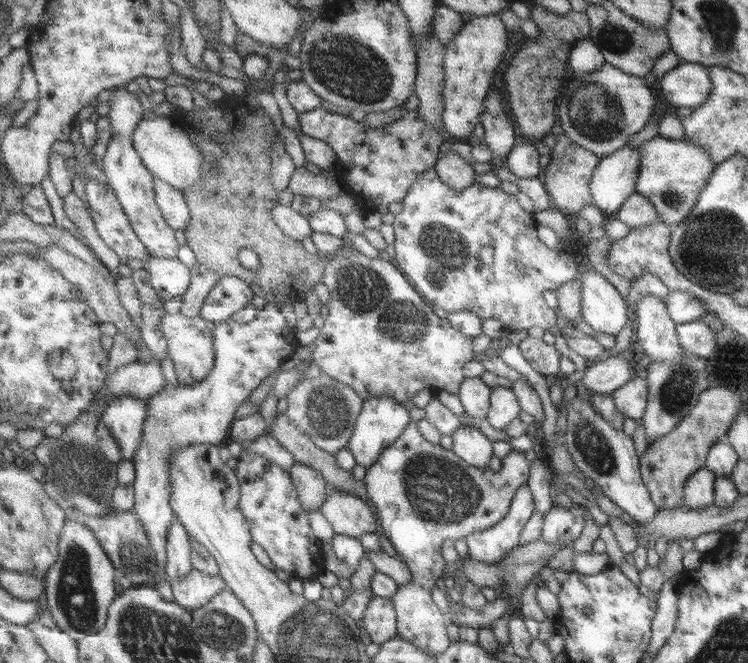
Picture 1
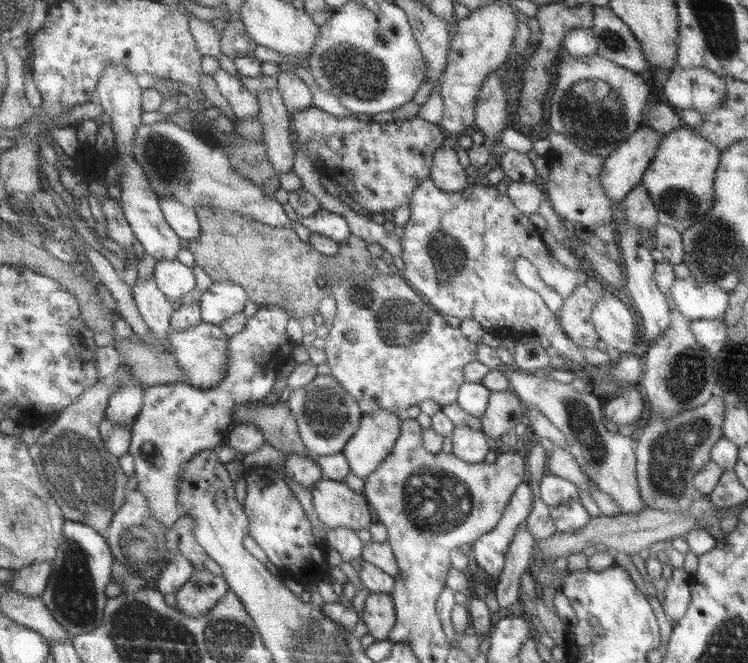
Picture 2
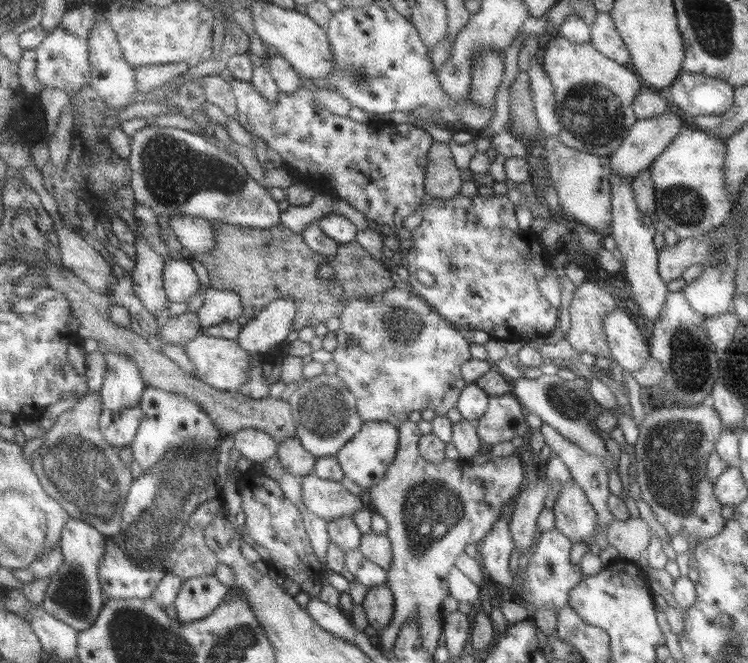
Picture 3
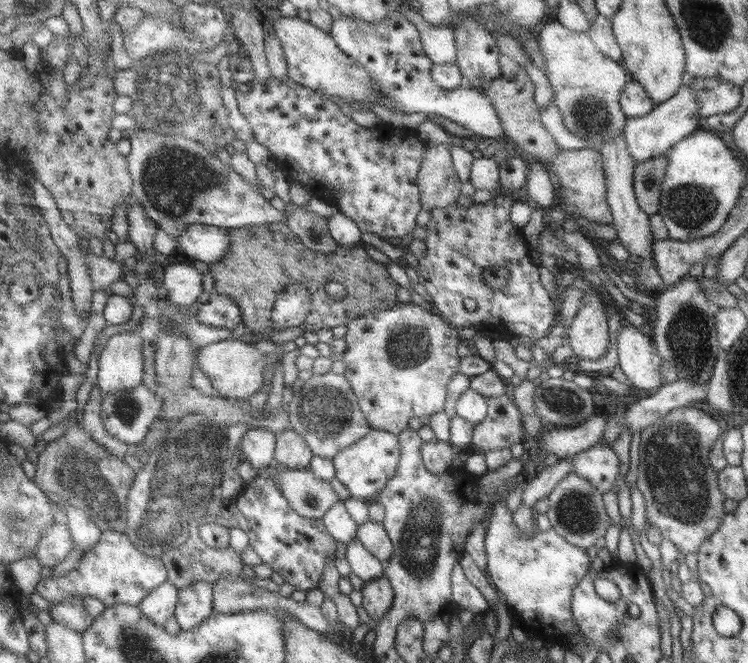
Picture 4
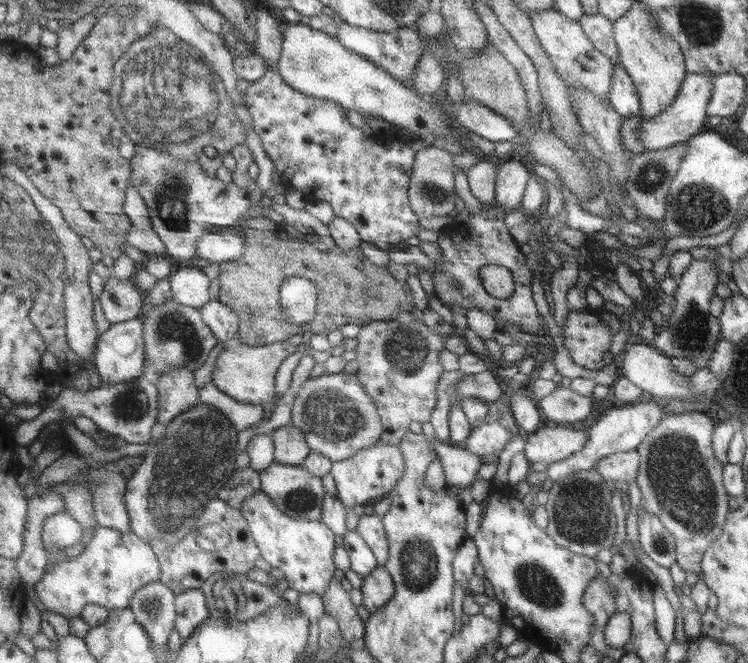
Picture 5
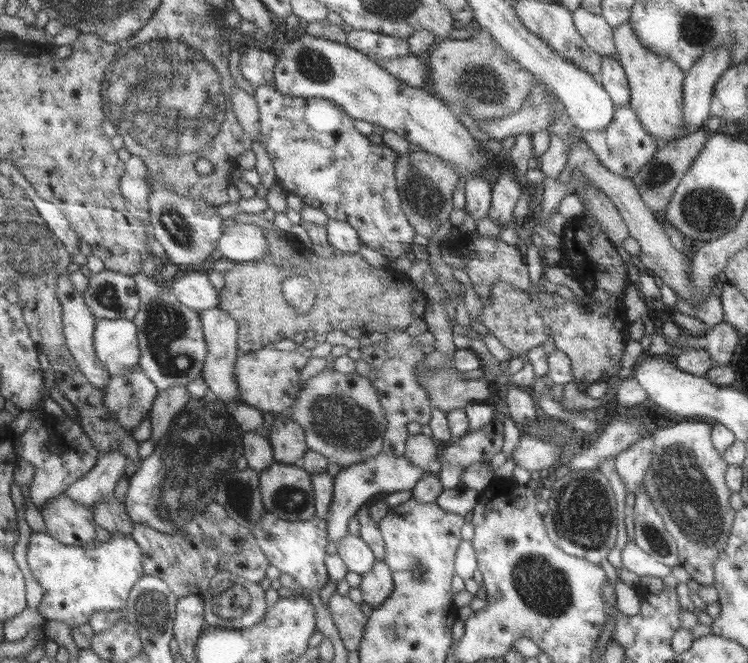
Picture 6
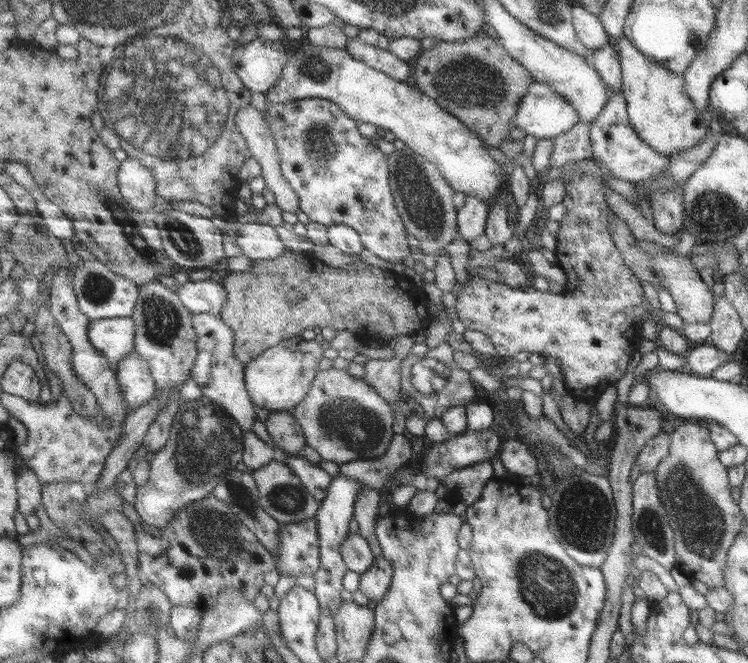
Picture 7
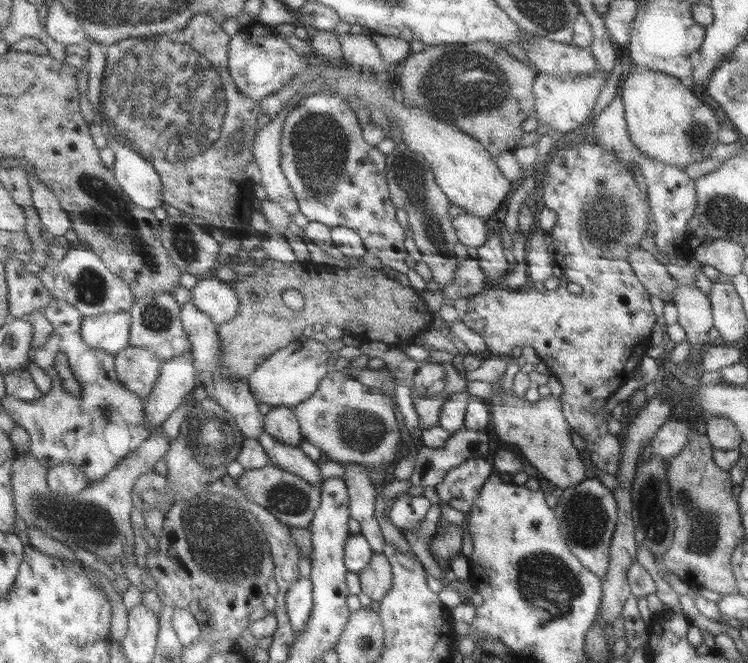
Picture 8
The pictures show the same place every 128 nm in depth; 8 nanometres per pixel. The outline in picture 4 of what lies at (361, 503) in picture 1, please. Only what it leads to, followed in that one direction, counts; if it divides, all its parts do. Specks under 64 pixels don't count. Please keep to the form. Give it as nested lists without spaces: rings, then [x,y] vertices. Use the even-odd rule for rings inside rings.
[[[275,467],[271,477],[297,513],[308,519],[321,520],[333,504],[341,501],[331,482],[319,478],[310,468]]]

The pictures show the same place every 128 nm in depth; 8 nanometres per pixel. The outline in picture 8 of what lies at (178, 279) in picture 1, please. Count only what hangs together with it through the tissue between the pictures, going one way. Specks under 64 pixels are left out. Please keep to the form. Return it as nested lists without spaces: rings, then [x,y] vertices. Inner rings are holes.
[[[216,276],[201,277],[197,287],[191,291],[194,304],[204,314],[209,314],[218,326],[231,322],[239,314],[239,294],[227,281]]]

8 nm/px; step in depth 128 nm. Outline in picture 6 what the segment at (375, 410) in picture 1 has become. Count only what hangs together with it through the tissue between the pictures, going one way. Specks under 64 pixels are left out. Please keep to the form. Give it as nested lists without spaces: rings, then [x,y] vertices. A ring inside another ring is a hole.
[[[379,454],[374,458],[369,458],[364,462],[355,463],[349,466],[340,467],[335,475],[335,488],[333,492],[333,502],[331,502],[331,512],[327,518],[329,526],[329,540],[331,548],[334,549],[341,539],[349,534],[349,522],[351,516],[356,516],[363,504],[367,504],[373,496],[392,493],[399,490],[413,490],[429,470],[423,470],[405,456],[395,454]]]

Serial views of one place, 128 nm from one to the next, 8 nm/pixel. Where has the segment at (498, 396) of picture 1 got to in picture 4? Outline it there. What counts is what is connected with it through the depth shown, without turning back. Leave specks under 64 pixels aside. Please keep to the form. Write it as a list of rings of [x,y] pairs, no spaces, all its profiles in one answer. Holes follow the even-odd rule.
[[[509,396],[489,397],[488,415],[476,424],[473,445],[486,454],[491,450],[506,450],[522,443],[526,436],[525,414]]]

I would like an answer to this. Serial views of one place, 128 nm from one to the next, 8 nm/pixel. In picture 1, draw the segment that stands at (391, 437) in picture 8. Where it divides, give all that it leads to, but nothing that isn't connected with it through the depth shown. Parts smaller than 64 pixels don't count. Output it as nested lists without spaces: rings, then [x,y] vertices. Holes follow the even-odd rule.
[[[326,373],[300,382],[287,397],[287,403],[285,412],[289,418],[301,427],[321,450],[335,456],[350,446],[359,415],[364,407],[363,397],[358,392]]]

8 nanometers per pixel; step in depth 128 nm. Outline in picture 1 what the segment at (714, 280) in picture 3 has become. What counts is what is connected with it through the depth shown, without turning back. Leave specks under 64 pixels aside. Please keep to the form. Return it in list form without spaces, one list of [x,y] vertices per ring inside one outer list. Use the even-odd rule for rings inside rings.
[[[683,290],[669,291],[667,297],[663,299],[667,315],[677,326],[699,319],[705,316],[699,296],[693,296],[691,292]]]

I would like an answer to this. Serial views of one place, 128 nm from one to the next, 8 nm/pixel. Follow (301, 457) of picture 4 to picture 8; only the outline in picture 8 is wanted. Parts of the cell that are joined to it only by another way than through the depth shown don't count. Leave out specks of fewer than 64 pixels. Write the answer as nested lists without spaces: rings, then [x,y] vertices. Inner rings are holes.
[[[287,406],[271,408],[266,414],[266,431],[285,446],[297,448],[305,441],[295,410]]]

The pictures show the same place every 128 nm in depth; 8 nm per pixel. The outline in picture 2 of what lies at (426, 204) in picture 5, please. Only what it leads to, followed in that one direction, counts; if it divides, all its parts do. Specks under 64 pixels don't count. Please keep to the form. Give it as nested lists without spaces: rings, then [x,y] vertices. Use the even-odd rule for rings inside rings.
[[[443,146],[435,152],[435,166],[431,177],[443,191],[459,192],[468,186],[470,177],[463,164],[459,162],[459,154],[449,146]]]

